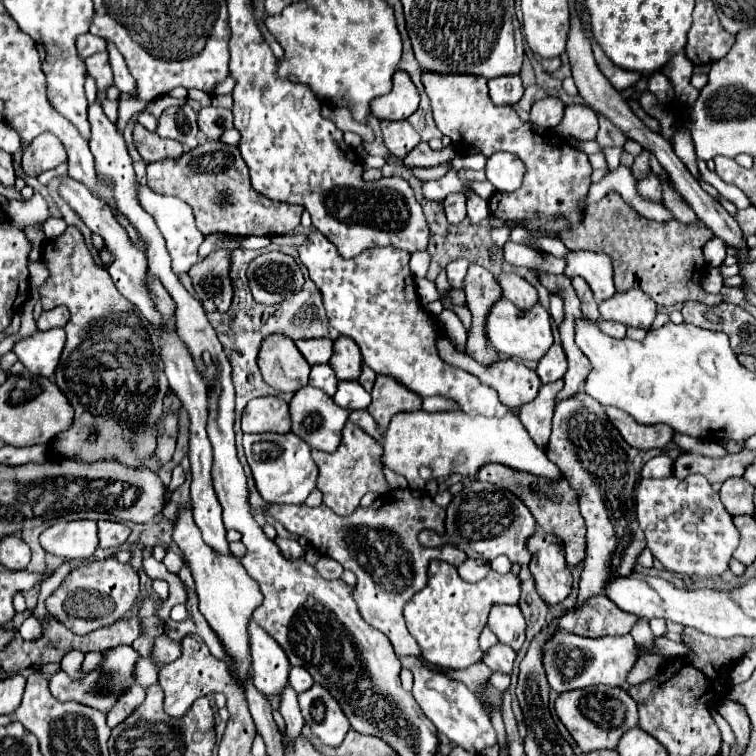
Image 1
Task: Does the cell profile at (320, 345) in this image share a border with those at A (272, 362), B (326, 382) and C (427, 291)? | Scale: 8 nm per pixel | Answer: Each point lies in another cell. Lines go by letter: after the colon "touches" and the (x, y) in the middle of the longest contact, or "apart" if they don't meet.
A: touches (302, 355)
B: touches (319, 364)
C: apart

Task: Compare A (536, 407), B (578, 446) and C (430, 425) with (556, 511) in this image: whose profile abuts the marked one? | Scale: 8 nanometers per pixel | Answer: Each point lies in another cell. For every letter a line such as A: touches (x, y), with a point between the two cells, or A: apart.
A: apart
B: touches (580, 512)
C: touches (521, 471)

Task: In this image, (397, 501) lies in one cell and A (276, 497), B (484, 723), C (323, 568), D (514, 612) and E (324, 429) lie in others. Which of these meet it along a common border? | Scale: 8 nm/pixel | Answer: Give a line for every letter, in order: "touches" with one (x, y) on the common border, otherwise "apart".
A: touches (287, 503)
B: touches (408, 655)
C: touches (334, 559)
D: apart
E: apart

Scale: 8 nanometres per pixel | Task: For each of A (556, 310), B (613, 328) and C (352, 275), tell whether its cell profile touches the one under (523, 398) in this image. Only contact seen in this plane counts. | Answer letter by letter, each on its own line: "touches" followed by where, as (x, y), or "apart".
A: apart
B: apart
C: touches (469, 373)

